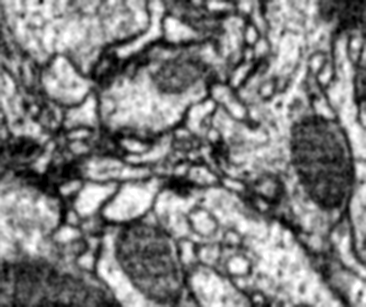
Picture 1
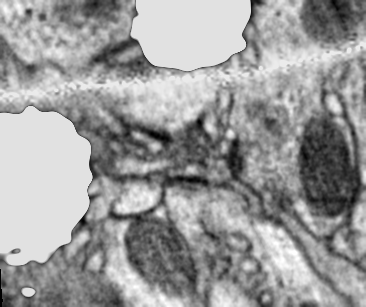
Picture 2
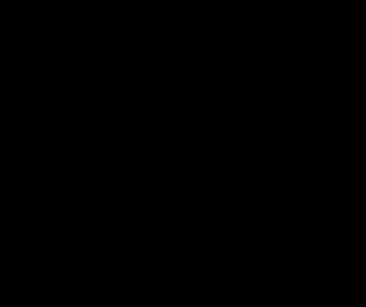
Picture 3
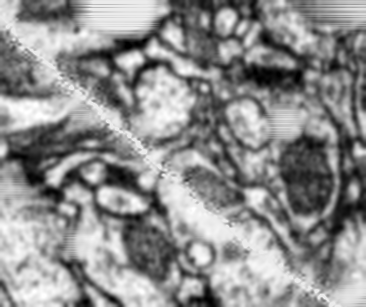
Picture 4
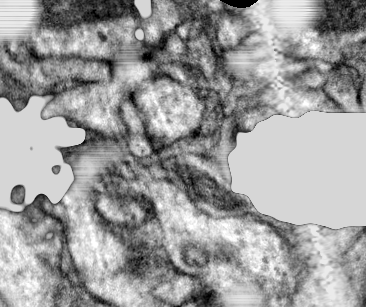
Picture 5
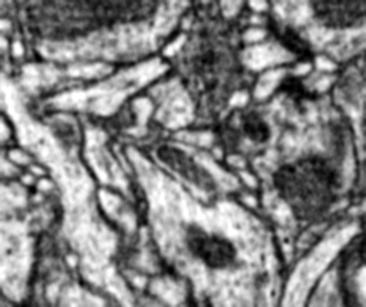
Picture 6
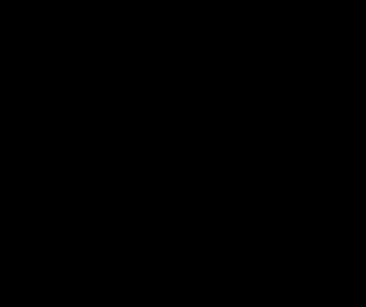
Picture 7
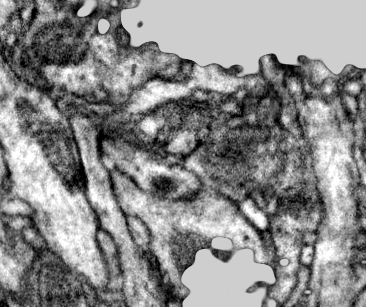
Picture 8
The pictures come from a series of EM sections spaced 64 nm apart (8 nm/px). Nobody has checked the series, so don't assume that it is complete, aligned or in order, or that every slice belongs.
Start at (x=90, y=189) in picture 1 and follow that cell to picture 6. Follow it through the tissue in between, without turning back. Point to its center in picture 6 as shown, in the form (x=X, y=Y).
(x=45, y=184)

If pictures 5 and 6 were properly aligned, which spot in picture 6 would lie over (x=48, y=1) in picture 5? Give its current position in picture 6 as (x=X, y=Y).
(x=52, y=9)

